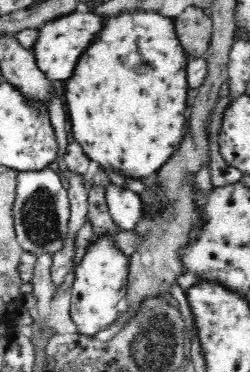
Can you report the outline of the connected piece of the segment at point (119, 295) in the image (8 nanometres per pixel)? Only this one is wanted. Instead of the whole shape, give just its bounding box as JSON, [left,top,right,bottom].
[70,235,129,339]

